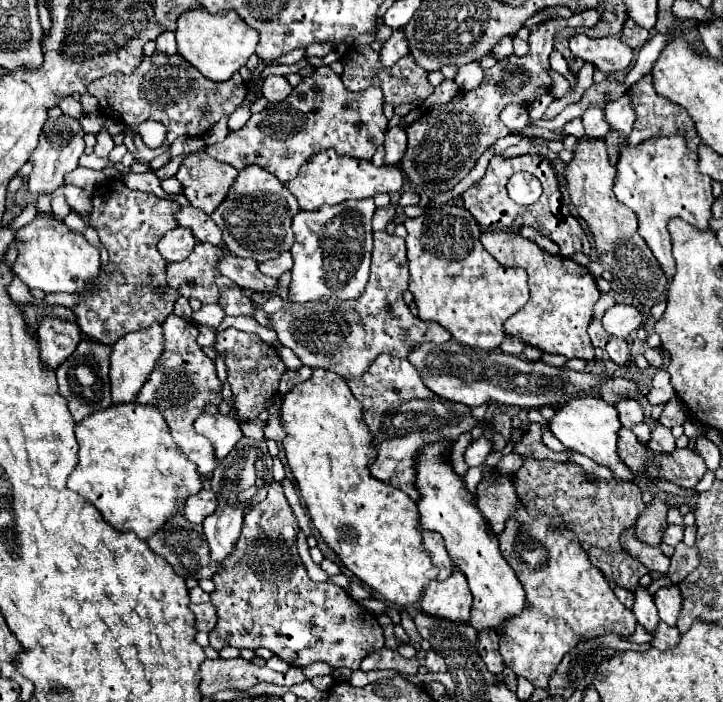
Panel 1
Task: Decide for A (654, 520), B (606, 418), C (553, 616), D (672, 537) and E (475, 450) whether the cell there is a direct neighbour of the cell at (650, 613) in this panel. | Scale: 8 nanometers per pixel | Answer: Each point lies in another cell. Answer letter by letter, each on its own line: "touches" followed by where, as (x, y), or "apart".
A: apart
B: apart
C: touches (634, 616)
D: apart
E: apart

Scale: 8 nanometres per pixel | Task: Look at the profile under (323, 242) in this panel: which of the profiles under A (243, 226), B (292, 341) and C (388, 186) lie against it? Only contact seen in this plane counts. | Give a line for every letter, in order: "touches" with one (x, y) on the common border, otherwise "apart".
A: touches (292, 229)
B: touches (341, 298)
C: touches (335, 203)

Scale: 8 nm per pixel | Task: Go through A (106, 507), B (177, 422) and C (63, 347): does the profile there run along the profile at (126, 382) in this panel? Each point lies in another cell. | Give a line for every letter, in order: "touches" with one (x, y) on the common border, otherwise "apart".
A: touches (124, 403)
B: touches (156, 362)
C: apart

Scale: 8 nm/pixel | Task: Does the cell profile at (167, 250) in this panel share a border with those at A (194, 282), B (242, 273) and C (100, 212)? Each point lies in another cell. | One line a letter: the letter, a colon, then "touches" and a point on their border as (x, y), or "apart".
A: touches (184, 257)
B: apart
C: touches (158, 243)

